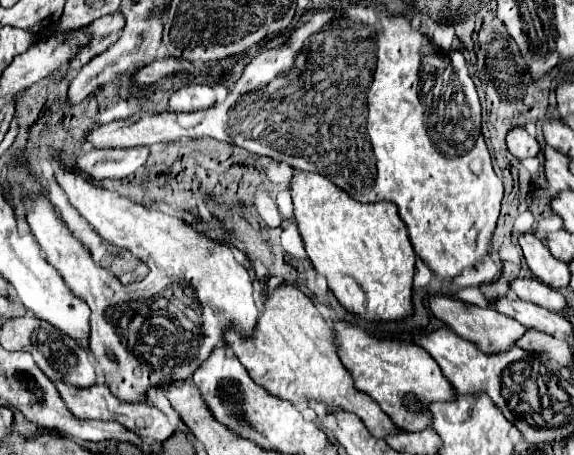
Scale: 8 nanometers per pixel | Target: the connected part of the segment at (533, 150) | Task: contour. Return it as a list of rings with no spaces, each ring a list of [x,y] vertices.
[[[517,127],[509,131],[507,135],[507,147],[517,159],[527,159],[527,157],[537,157],[539,153],[539,143],[535,137],[531,137],[525,129]]]

